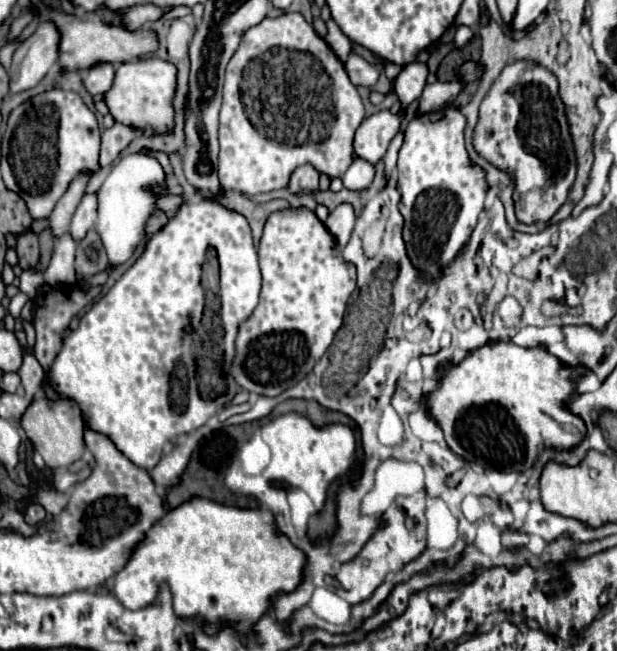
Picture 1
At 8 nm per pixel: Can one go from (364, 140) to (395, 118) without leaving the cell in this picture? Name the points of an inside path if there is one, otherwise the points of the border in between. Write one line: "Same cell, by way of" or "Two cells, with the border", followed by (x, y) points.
Same cell, by way of (367, 132)

